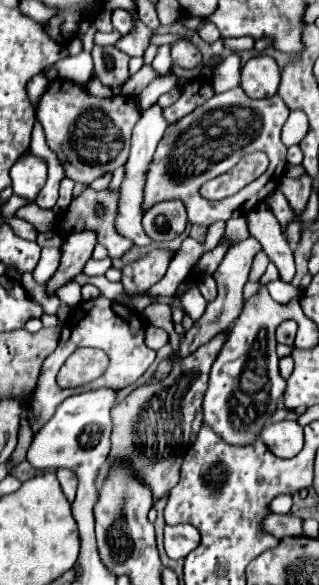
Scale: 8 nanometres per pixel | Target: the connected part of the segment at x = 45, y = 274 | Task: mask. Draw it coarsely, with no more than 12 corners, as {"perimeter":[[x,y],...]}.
{"perimeter":[[44,248],[34,280],[46,284],[62,258],[60,248]]}

